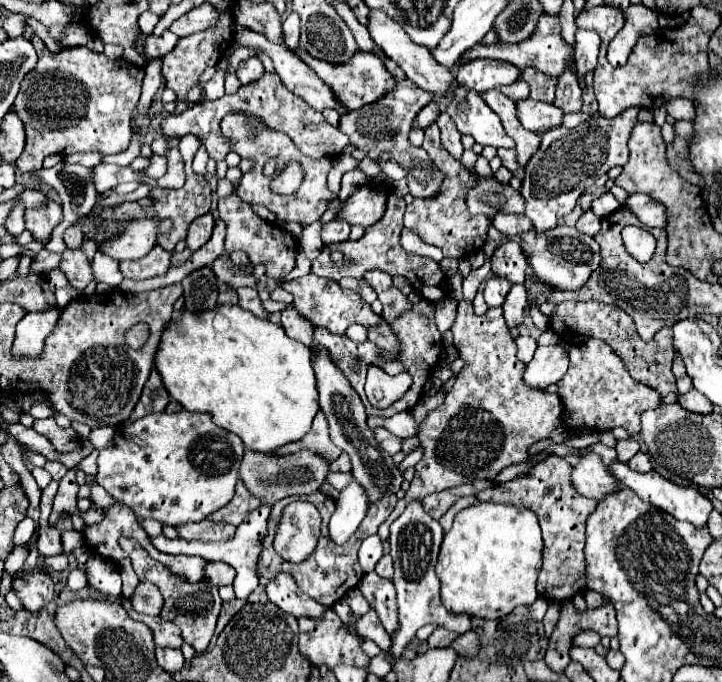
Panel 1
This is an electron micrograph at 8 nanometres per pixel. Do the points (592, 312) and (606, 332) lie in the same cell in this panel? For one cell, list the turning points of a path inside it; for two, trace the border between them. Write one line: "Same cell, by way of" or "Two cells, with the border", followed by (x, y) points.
Same cell, by way of (593, 324)

